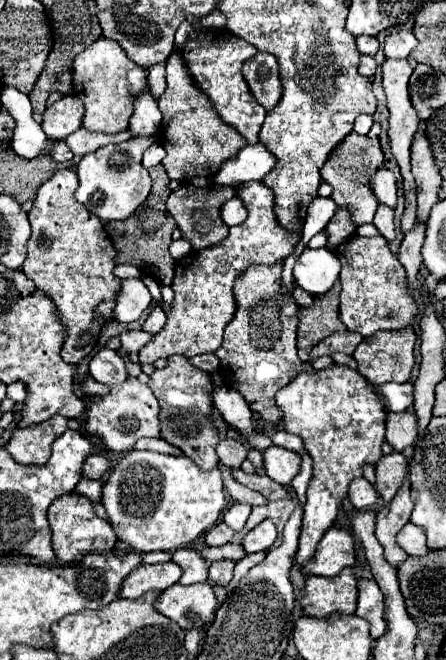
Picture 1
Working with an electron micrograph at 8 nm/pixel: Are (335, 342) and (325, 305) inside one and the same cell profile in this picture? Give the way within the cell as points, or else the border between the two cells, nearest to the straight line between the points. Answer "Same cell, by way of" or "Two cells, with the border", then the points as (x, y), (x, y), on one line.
Two cells, with the border (310, 360), (310, 350), (318, 342), (327, 338), (330, 334), (347, 329)

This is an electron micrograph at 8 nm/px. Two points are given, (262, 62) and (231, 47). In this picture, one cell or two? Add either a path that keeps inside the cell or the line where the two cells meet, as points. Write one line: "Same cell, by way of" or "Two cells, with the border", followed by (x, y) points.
Two cells, with the border (259, 51), (253, 58), (243, 63), (242, 74), (254, 98), (267, 111)

